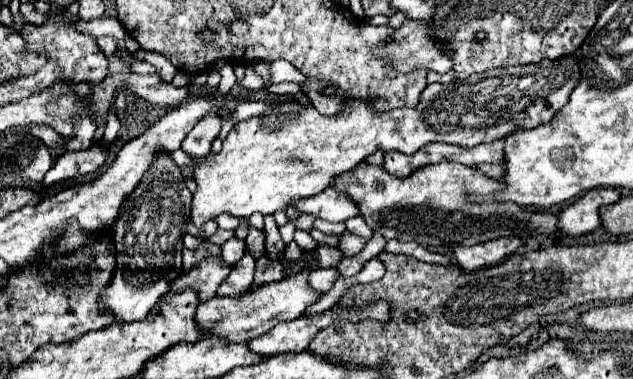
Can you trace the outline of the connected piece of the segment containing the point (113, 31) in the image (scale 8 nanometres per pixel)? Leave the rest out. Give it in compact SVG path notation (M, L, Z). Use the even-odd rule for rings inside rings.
M102 17L88 22L77 19L74 21L74 27L79 32L89 34L96 39L104 35L111 35L116 36L117 40L123 41L127 36L126 29L117 18Z

